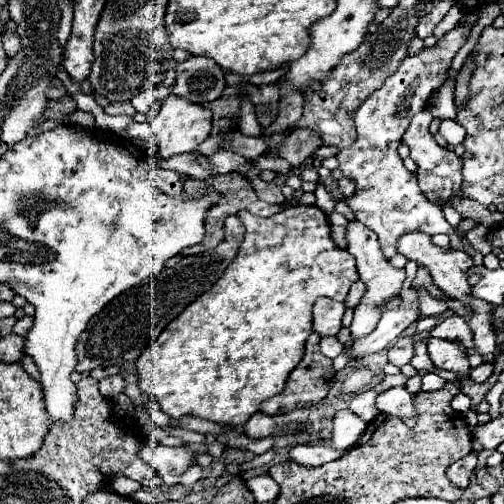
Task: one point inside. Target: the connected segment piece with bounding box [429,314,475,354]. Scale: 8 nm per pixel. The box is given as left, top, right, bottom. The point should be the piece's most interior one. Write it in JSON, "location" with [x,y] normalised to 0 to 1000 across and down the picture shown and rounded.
{"location":[901,649]}

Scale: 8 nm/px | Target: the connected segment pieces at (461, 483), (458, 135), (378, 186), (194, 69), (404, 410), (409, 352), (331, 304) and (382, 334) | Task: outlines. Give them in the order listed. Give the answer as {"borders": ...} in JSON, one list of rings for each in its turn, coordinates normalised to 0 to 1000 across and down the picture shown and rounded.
{"borders":[[[[931,897],[927,905],[919,905],[915,913],[907,913],[903,921],[895,921],[895,925],[887,929],[887,948],[891,948],[903,964],[911,964],[911,968],[927,968],[931,948],[935,948],[942,925],[946,925],[946,901],[942,901],[942,897]]],[[[891,236],[875,240],[869,264],[887,290],[895,292],[915,286],[925,270],[923,256],[901,238]]],[[[919,44],[919,48],[907,48],[895,63],[887,63],[875,79],[867,79],[863,91],[855,95],[839,95],[831,107],[823,111],[808,111],[796,131],[788,135],[784,147],[776,147],[760,171],[752,179],[744,179],[704,222],[700,222],[700,238],[704,238],[704,258],[708,258],[708,274],[704,282],[692,290],[692,294],[681,294],[673,306],[669,306],[669,317],[673,317],[673,333],[677,341],[696,353],[704,361],[704,385],[696,393],[688,393],[688,405],[692,413],[700,417],[700,425],[720,437],[720,444],[728,444],[732,452],[740,452],[740,460],[752,468],[752,488],[756,488],[756,500],[764,512],[780,512],[784,500],[788,500],[788,476],[800,468],[800,464],[812,464],[812,460],[843,460],[843,464],[871,464],[871,460],[883,460],[895,468],[899,460],[899,448],[883,437],[879,429],[879,417],[859,405],[831,373],[831,361],[827,361],[827,349],[815,345],[804,329],[800,329],[800,317],[792,313],[788,306],[788,290],[796,286],[796,270],[800,262],[808,258],[815,234],[843,218],[855,187],[883,167],[887,151],[891,151],[891,135],[895,135],[895,119],[899,111],[911,103],[911,95],[923,87],[927,71],[935,67],[935,56],[938,48],[931,44]]],[[[379,111],[367,123],[351,127],[351,155],[343,167],[343,187],[387,202],[407,206],[442,187],[446,143],[419,115]]],[[[800,766],[756,778],[748,786],[748,813],[760,821],[780,821],[780,825],[796,825],[796,829],[815,829],[823,817],[815,782]]],[[[796,671],[788,675],[770,694],[770,716],[784,726],[800,726],[812,722],[819,706],[819,671]]],[[[633,591],[621,607],[621,655],[633,667],[665,667],[677,651],[681,623],[685,623],[681,599],[657,591]]],[[[808,567],[808,571],[796,571],[792,579],[800,599],[792,611],[776,615],[776,619],[764,619],[748,643],[748,651],[728,663],[728,667],[716,667],[700,694],[712,710],[728,710],[768,687],[776,687],[784,679],[784,671],[812,647],[819,643],[835,623],[827,619],[827,603],[823,603],[823,583],[819,575]]]]}

